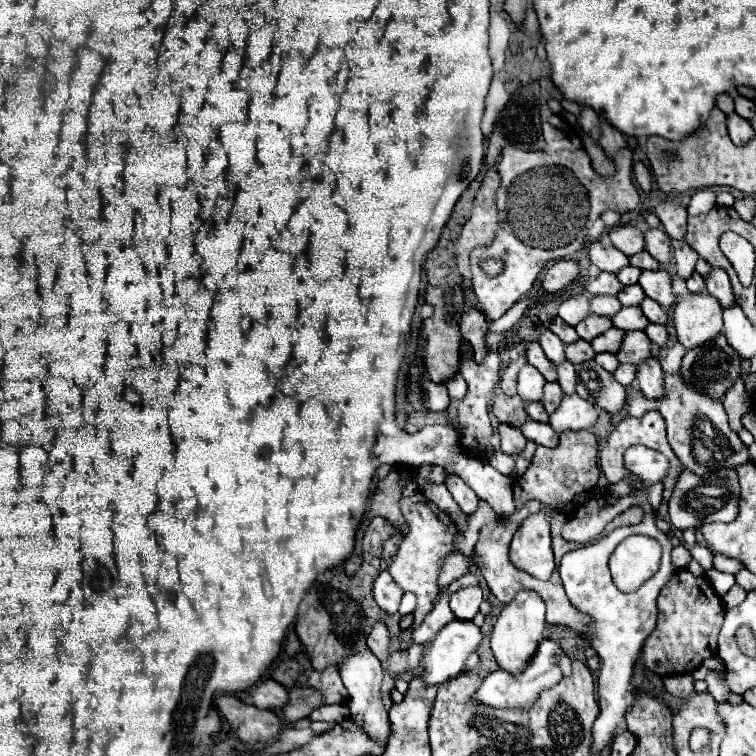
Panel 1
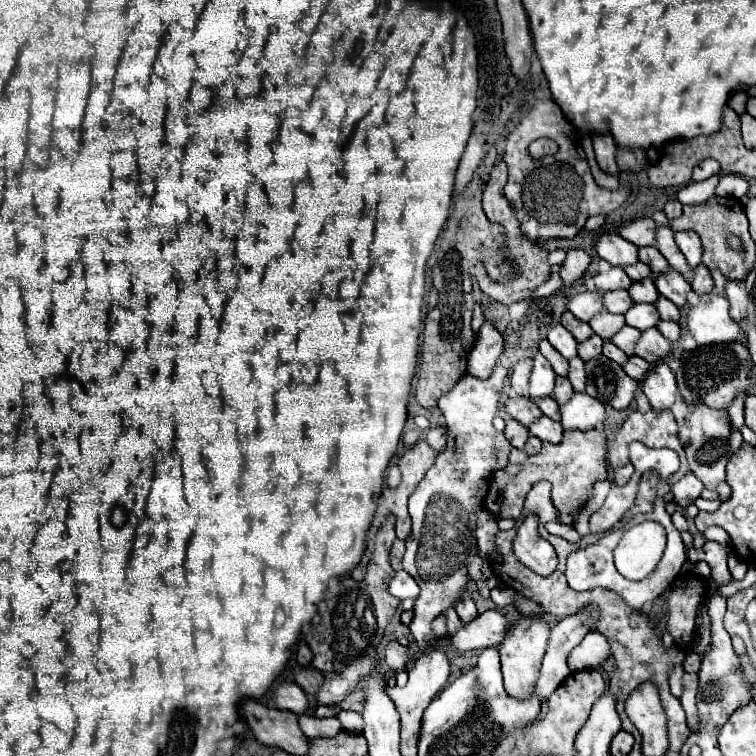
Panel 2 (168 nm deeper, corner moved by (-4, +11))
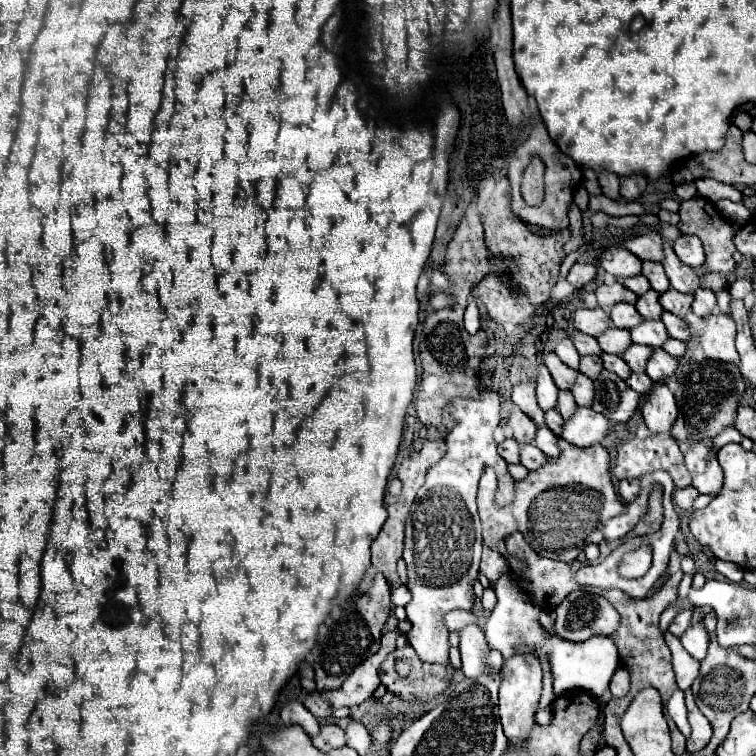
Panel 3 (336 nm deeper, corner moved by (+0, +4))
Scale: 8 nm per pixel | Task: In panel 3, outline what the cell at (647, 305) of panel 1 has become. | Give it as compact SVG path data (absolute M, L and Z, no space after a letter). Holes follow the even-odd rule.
M665 310L661 314L661 320L663 320L663 324L665 324L671 338L677 338L677 340L683 340L683 342L689 340L689 326L687 326L687 322L683 318L677 318L675 314Z

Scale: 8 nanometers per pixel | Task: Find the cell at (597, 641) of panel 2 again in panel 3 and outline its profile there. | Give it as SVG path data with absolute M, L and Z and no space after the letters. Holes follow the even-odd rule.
M509 574L501 576L495 582L493 590L497 594L497 606L483 626L485 640L491 650L499 650L503 654L503 658L511 658L513 654L519 654L519 652L545 654L551 664L553 688L555 688L557 696L567 690L573 690L573 688L579 688L579 690L583 688L583 690L591 692L593 696L601 696L607 690L609 680L611 680L615 668L619 666L619 654L609 636L593 636L593 638L589 638L585 642L577 642L577 644L561 640L555 634L547 634L541 628L541 624L537 620L537 616L541 612L539 606L531 604L529 596L519 590L513 576L509 576Z

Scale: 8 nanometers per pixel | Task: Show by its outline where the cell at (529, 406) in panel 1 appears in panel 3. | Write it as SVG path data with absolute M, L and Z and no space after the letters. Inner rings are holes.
M547 410L545 412L545 426L555 434L561 436L561 426L563 426L563 418L557 410Z

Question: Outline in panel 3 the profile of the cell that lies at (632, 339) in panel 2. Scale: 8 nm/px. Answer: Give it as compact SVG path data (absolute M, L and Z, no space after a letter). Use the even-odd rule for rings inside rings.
M631 344L625 352L623 352L623 360L629 364L629 368L633 372L643 372L645 370L645 364L651 356L651 350L653 348L647 348L647 346L641 346L641 344Z

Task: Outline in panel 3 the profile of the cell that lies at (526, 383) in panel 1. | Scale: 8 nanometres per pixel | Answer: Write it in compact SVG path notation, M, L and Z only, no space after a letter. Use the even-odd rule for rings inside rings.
M541 364L541 366L537 368L535 384L537 384L535 392L537 392L537 402L539 402L539 406L541 406L543 410L555 408L559 388L555 386L555 382L553 382L553 378L551 378L551 374L549 374L549 370L547 370L545 364Z

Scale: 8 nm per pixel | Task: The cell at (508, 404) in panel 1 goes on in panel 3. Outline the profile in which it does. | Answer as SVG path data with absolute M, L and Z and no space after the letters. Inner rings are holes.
M519 408L511 412L511 416L507 418L507 424L511 426L513 438L517 442L533 442L535 432L537 432L537 424L527 414L523 414Z

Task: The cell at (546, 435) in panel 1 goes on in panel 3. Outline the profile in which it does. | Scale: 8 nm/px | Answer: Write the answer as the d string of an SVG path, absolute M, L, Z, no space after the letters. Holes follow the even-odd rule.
M541 426L537 430L537 436L533 440L533 444L543 450L543 454L547 456L559 456L559 446L557 446L557 436L547 428L547 426Z

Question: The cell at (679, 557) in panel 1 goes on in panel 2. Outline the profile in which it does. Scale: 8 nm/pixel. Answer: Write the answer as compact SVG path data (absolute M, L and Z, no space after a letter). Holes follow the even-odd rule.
M707 541L701 549L691 549L687 555L693 563L697 561L705 561L711 568L711 577L715 581L719 581L721 585L727 585L733 581L729 567L727 567L728 554L725 547L721 543L715 541Z

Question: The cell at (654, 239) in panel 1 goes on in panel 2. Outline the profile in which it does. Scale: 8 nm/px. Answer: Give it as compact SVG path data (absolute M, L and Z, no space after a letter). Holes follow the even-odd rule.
M657 227L657 249L663 253L663 257L669 261L671 269L675 269L677 273L681 273L687 281L693 281L695 273L693 269L687 265L683 253L679 251L677 243L673 241L673 231L671 227Z

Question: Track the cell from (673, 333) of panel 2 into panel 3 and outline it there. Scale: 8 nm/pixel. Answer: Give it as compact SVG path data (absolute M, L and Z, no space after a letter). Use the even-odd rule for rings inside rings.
M667 338L667 340L665 340L665 344L663 344L663 350L665 350L667 354L671 354L671 356L679 358L679 356L683 356L683 354L685 354L685 342L675 340L675 338Z

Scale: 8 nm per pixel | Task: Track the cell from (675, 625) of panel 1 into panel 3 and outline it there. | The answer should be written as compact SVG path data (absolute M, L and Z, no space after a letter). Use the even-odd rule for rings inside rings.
M691 608L681 610L681 612L675 616L675 620L671 622L669 632L671 632L673 636L677 636L677 638L679 638L679 636L689 628L689 624L691 624L691 616L693 616L693 610L691 610Z

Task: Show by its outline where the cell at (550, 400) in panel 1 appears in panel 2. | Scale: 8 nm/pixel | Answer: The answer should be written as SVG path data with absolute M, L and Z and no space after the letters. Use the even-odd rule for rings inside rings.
M557 377L555 381L555 393L553 393L553 399L559 403L559 405L565 405L571 397L573 397L573 387L571 383L567 381L567 377Z

